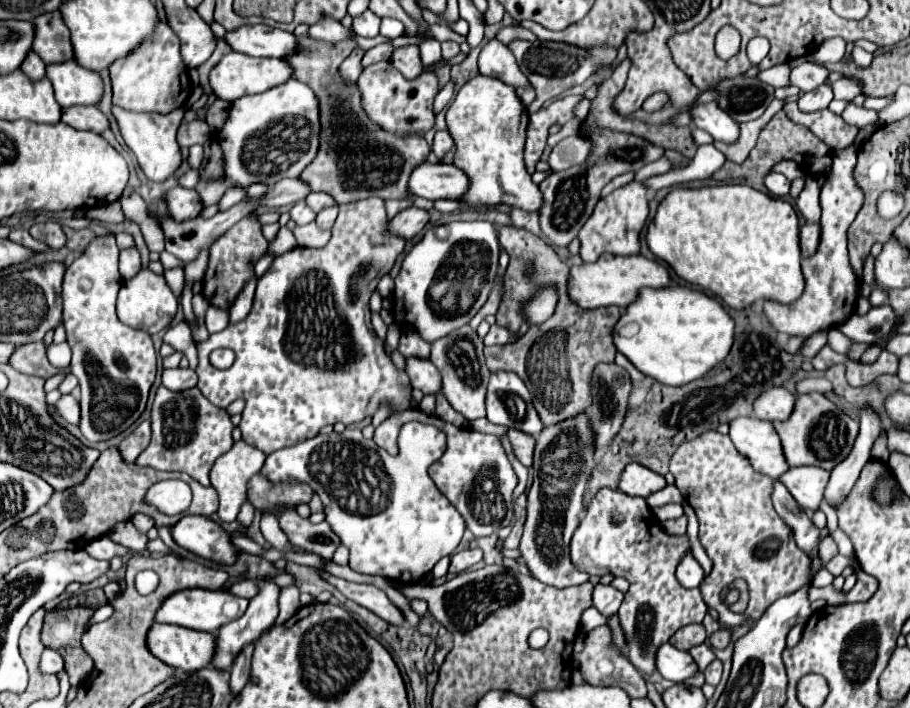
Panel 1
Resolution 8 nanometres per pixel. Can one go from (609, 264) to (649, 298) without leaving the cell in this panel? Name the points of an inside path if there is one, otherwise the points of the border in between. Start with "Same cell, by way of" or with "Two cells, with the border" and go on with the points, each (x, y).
Two cells, with the border (622, 311), (626, 310), (638, 299), (641, 290), (645, 288), (664, 288), (673, 285)

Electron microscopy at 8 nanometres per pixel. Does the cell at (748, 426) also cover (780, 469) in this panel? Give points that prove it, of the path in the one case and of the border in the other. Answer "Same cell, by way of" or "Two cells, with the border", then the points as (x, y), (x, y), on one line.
Same cell, by way of (772, 459)

